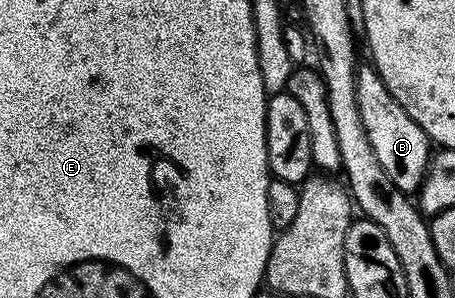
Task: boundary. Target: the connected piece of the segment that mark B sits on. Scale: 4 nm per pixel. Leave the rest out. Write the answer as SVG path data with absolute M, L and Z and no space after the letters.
M361 66L357 70L357 101L359 102L359 118L363 118L363 130L367 130L367 138L371 142L371 150L375 150L375 158L379 158L379 166L387 170L387 178L399 186L406 194L413 194L425 182L425 174L429 171L431 159L431 141L429 135L399 106L399 102L381 80L376 68Z

